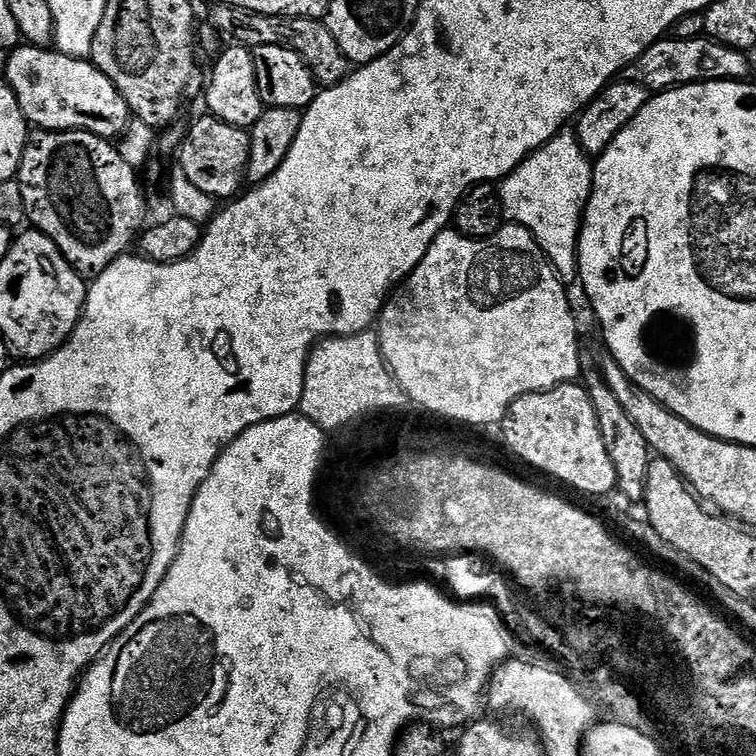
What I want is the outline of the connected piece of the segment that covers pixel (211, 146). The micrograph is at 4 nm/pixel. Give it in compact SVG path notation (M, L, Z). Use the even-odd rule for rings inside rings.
M204 114L201 120L193 122L192 129L180 148L178 166L186 172L190 182L198 186L198 190L215 197L217 201L224 202L235 197L245 187L249 158L249 129L230 126L211 114Z

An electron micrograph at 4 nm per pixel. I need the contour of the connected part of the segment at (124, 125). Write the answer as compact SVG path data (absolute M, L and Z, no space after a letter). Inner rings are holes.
M31 46L13 48L7 56L8 65L5 66L2 76L12 87L12 93L16 95L18 106L29 125L45 132L89 132L109 142L123 136L128 129L130 113L122 94L118 94L114 82L110 82L110 78L106 78L106 74L102 74L102 70L98 70L91 59L79 60L51 47Z

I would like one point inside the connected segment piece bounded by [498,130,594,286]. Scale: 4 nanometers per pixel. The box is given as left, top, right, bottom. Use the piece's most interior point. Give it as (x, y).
(547, 194)

